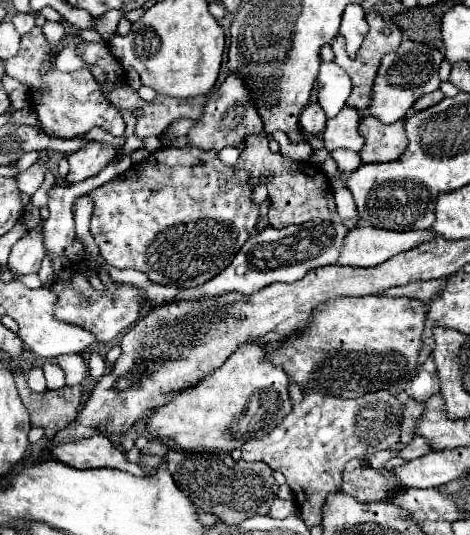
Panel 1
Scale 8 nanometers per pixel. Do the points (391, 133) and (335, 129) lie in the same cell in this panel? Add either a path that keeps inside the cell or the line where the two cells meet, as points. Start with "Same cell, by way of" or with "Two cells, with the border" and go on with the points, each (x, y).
Two cells, with the border (359, 153), (359, 151), (364, 147), (365, 144), (364, 137), (359, 133), (358, 130), (361, 117)

